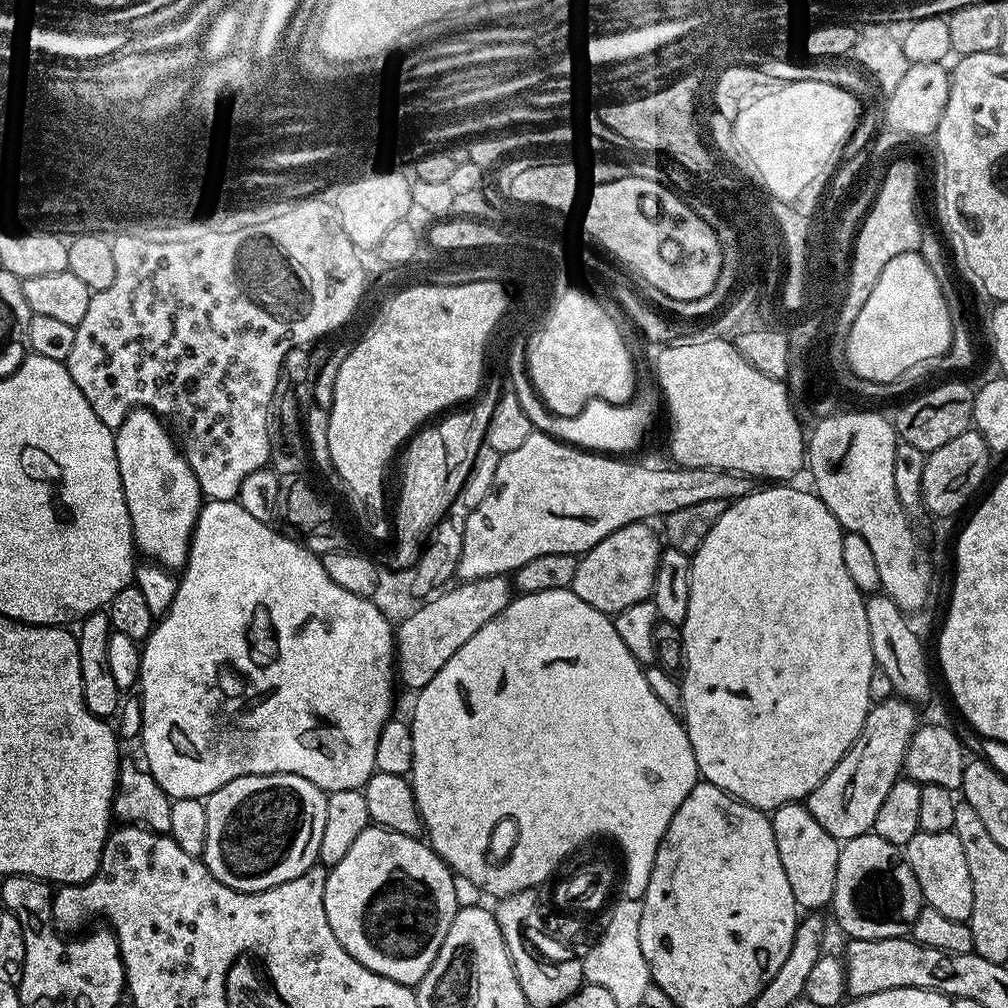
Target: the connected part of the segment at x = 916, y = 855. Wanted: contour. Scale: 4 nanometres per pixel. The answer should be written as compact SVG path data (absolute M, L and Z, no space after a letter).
M952 831L942 834L916 832L914 838L910 838L910 842L903 845L902 853L917 879L923 903L941 912L945 918L967 922L974 910L974 886L970 886L970 869L966 867L966 853L962 851L962 842L958 842L956 835Z

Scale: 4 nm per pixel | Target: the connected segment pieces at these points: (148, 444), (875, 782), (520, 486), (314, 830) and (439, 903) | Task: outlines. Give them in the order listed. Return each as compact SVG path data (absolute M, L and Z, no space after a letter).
M148 408L133 410L115 429L114 439L135 547L163 568L183 569L188 563L192 531L202 507L202 493L194 470L184 461L167 423Z
M893 698L873 703L864 719L864 729L858 738L842 754L838 766L818 782L818 786L807 798L807 806L814 819L826 829L826 834L841 842L872 832L874 818L890 786L901 779L904 772L906 750L918 727L915 703L903 698Z
M533 430L530 438L518 446L518 450L501 455L490 494L486 494L480 505L468 514L456 576L461 581L508 576L526 566L530 558L542 558L542 554L579 557L602 542L602 538L627 524L648 522L653 519L651 516L663 518L674 510L682 510L682 506L695 506L698 502L740 500L754 488L753 477L742 476L739 472L679 466L651 468L648 464L631 464L628 460L581 450L553 435Z
M275 772L257 776L239 776L211 792L203 801L206 810L206 838L202 859L210 874L226 886L239 892L261 892L298 874L306 874L320 859L322 830L326 827L327 795L323 788L314 786L310 778L298 774Z
M369 826L358 834L342 862L328 868L324 895L326 918L330 918L334 938L338 938L338 942L342 942L349 954L362 962L362 966L399 984L416 986L426 970L430 970L434 958L438 958L446 930L450 930L450 922L454 922L456 917L456 884L457 877L448 863L423 839Z

